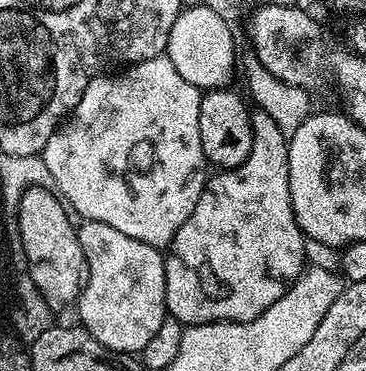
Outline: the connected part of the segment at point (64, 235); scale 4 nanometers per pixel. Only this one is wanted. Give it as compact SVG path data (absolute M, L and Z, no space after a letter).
M31 186L29 190L22 192L17 208L19 245L26 253L27 274L34 281L35 288L50 308L74 305L81 297L81 288L85 284L87 273L83 248L77 239L77 229L67 220L66 207L66 203L57 194L47 192L42 186Z

